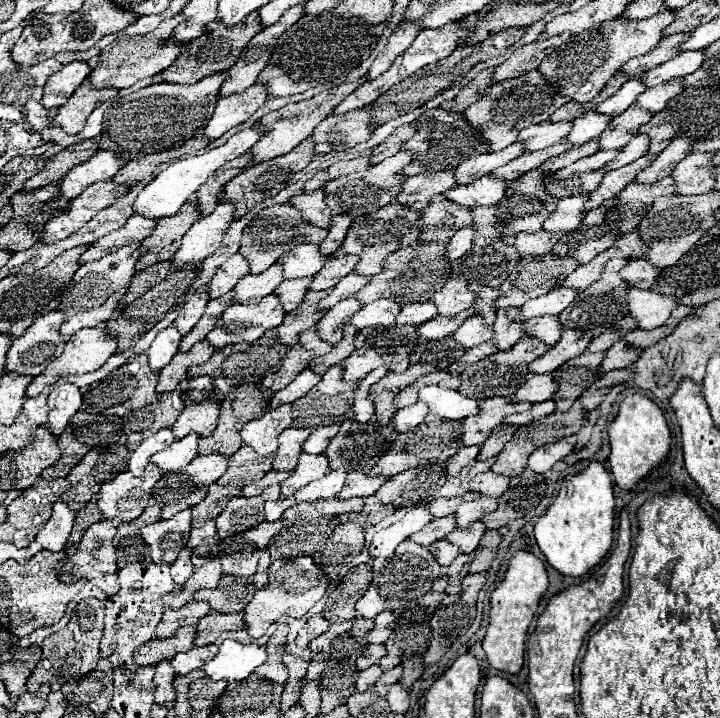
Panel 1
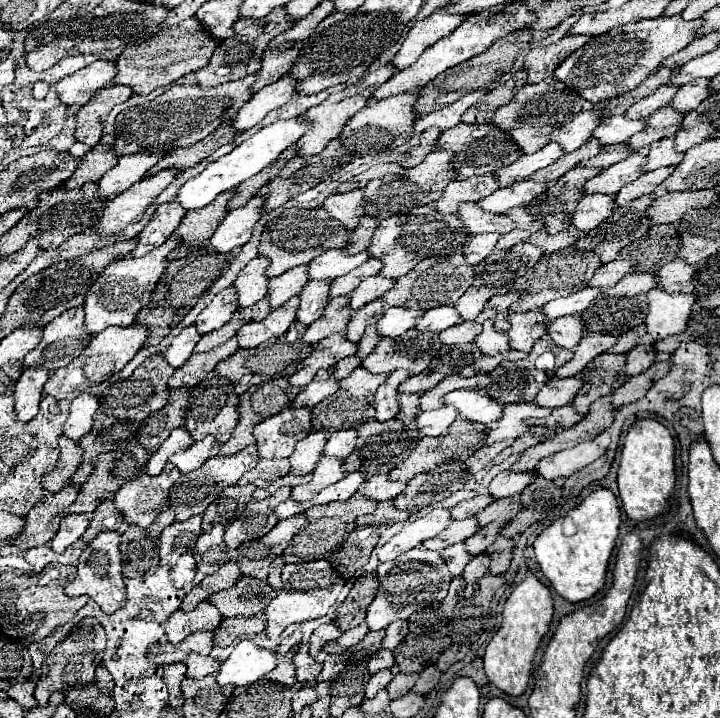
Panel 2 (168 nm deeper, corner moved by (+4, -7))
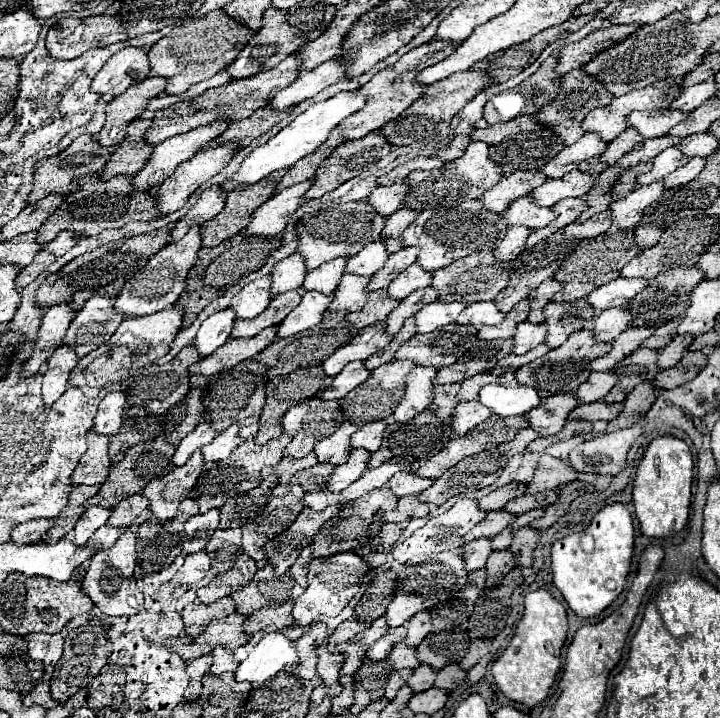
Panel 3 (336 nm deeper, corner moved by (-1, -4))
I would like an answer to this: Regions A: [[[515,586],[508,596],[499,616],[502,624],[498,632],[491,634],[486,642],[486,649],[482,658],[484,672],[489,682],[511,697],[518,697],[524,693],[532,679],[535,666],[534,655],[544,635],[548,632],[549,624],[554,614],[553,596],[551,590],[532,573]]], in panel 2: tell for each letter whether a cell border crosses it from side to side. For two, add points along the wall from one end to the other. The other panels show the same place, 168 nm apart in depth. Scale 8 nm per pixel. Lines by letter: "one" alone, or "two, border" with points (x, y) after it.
A: one

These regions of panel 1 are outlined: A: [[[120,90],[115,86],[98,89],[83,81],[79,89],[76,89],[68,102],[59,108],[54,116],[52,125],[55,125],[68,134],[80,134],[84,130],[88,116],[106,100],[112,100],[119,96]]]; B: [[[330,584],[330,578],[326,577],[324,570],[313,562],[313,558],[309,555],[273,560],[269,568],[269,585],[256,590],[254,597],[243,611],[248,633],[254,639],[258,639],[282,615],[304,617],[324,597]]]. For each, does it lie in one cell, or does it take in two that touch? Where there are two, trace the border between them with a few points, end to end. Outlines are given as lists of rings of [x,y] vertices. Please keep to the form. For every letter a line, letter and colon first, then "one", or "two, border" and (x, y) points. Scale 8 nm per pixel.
A: one
B: one

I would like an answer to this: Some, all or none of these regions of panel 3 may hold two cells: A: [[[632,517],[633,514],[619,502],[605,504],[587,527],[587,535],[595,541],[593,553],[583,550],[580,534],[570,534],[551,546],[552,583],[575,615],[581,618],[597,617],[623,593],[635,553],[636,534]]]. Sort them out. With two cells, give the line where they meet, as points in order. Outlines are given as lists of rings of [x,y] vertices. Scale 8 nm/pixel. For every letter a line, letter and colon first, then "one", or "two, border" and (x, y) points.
A: one

